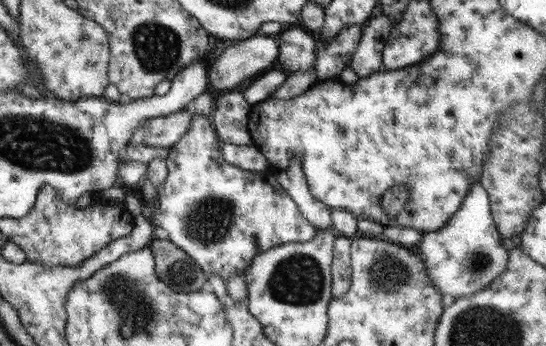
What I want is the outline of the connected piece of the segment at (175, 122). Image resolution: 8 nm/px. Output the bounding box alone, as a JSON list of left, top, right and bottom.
[142,109,194,148]

